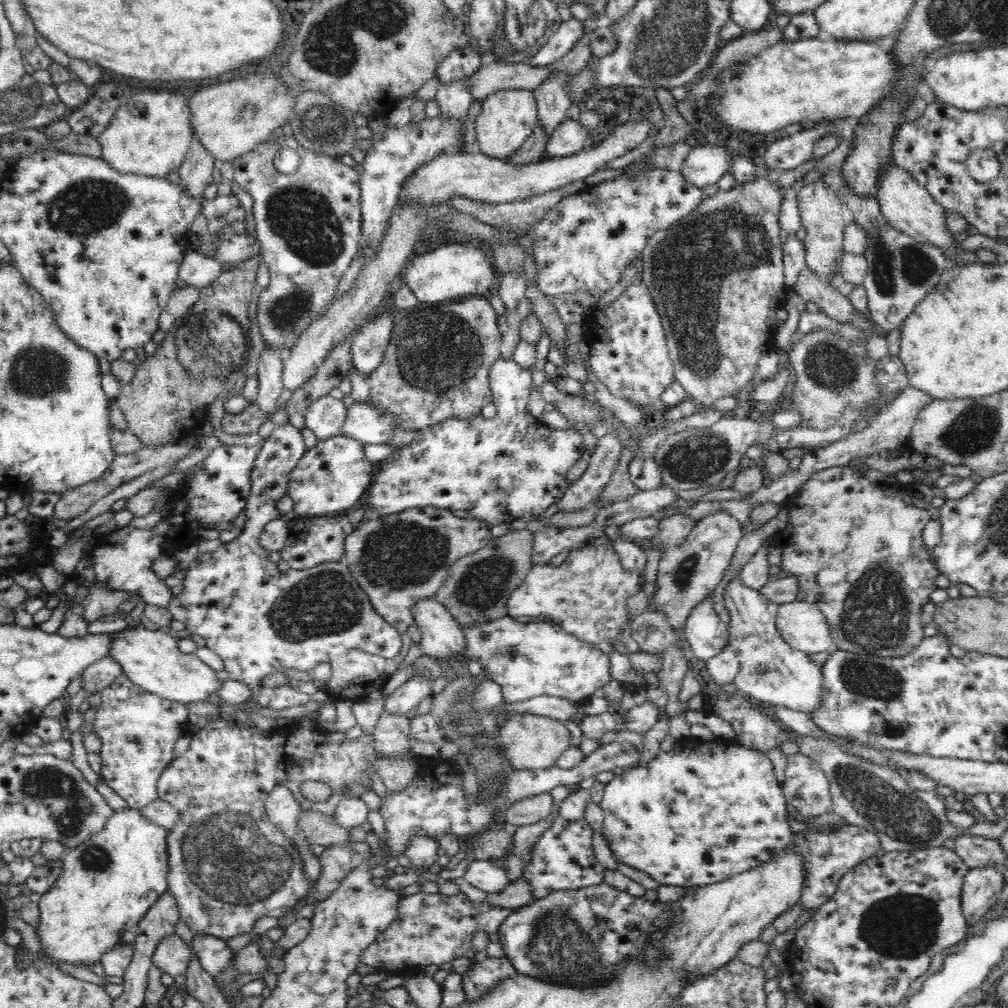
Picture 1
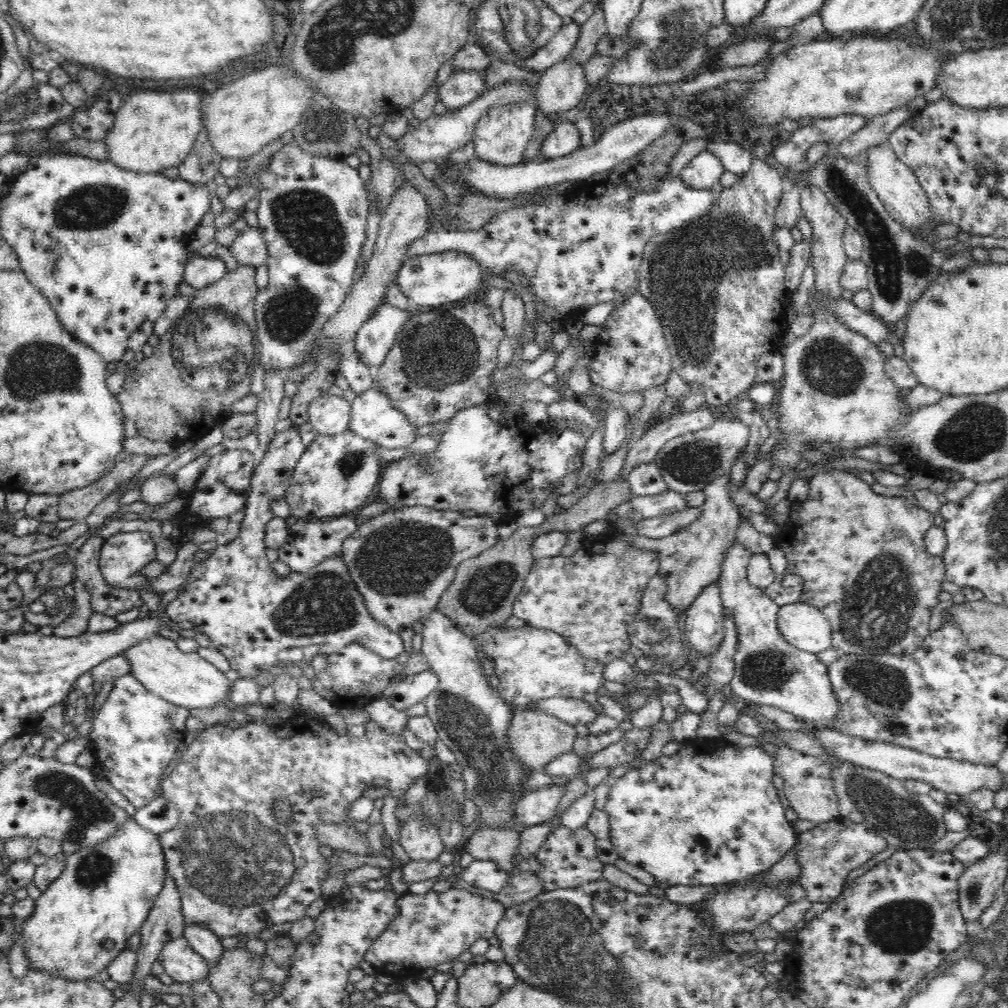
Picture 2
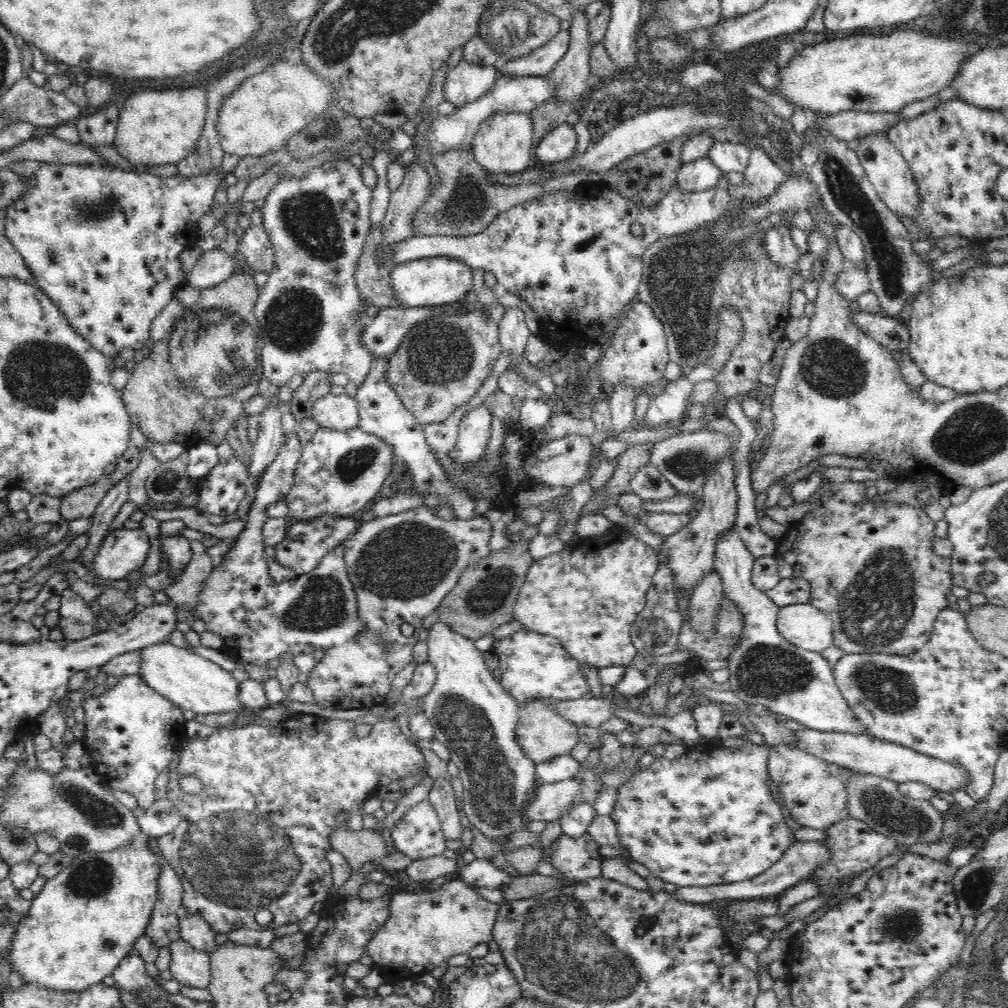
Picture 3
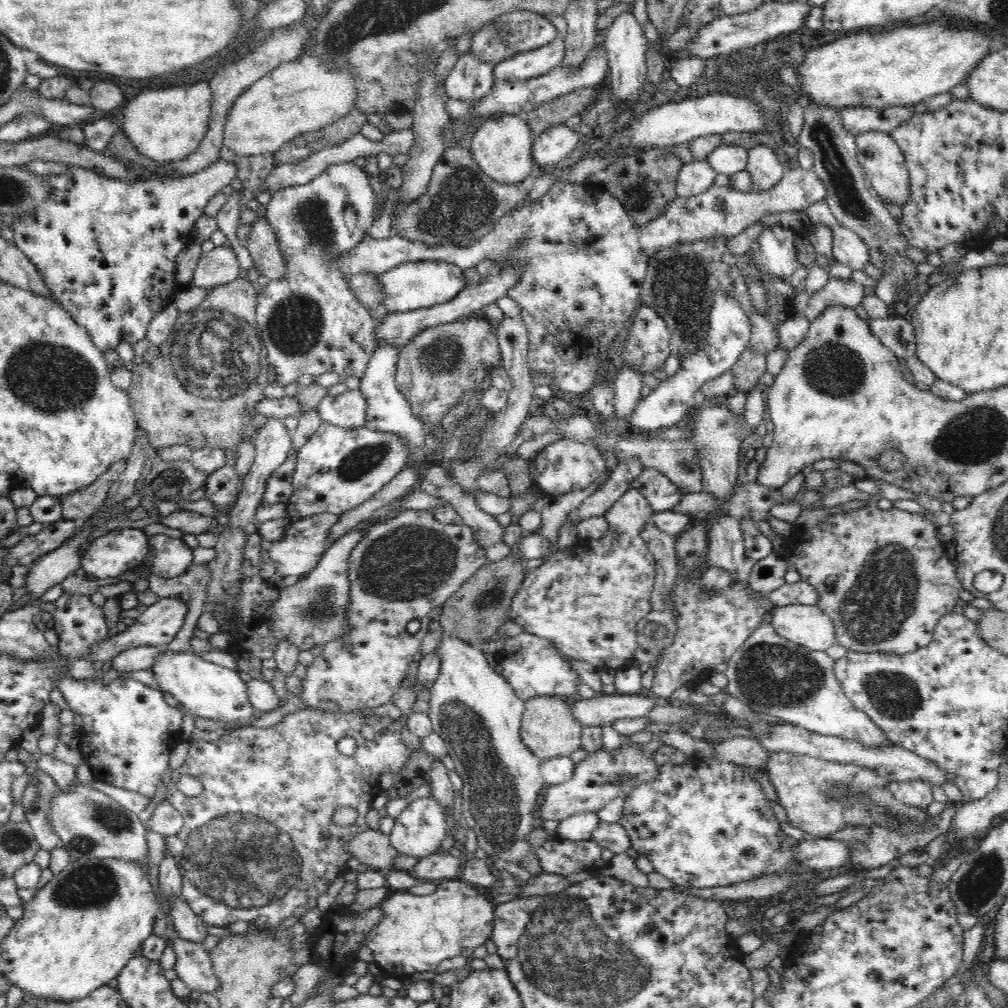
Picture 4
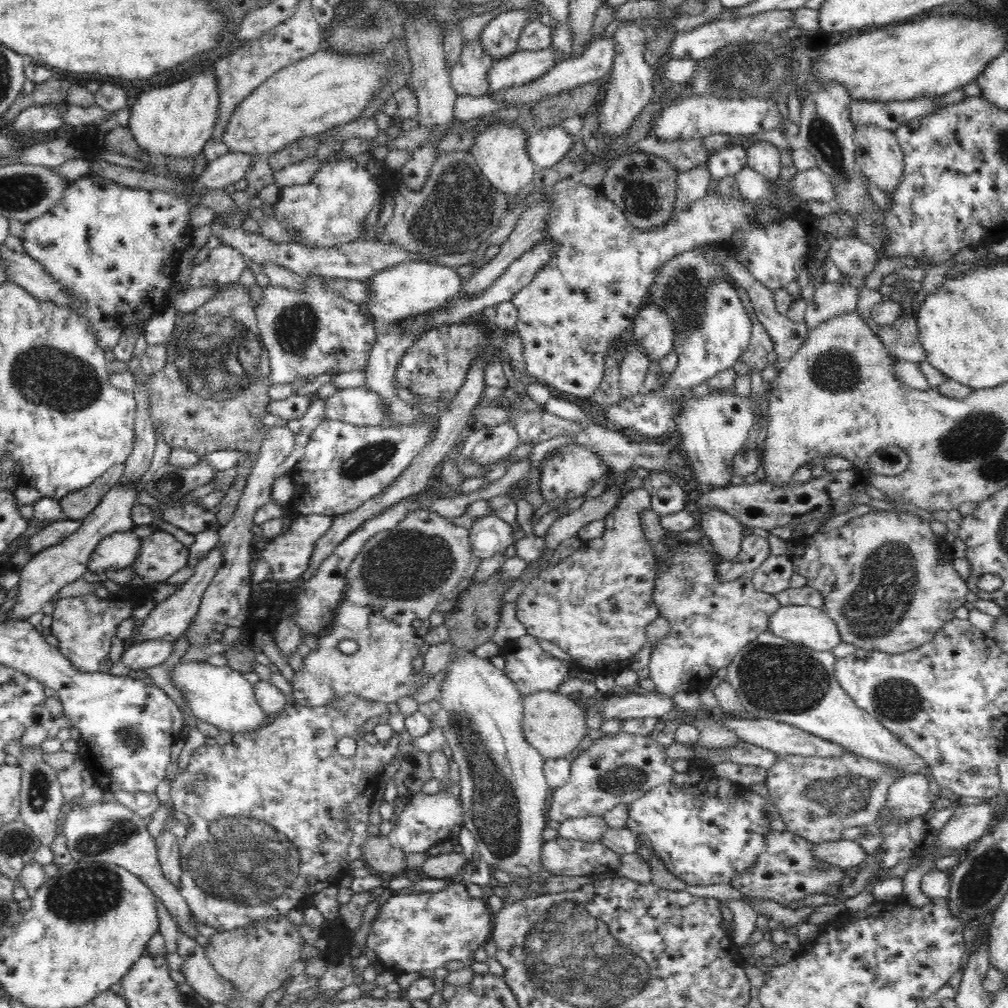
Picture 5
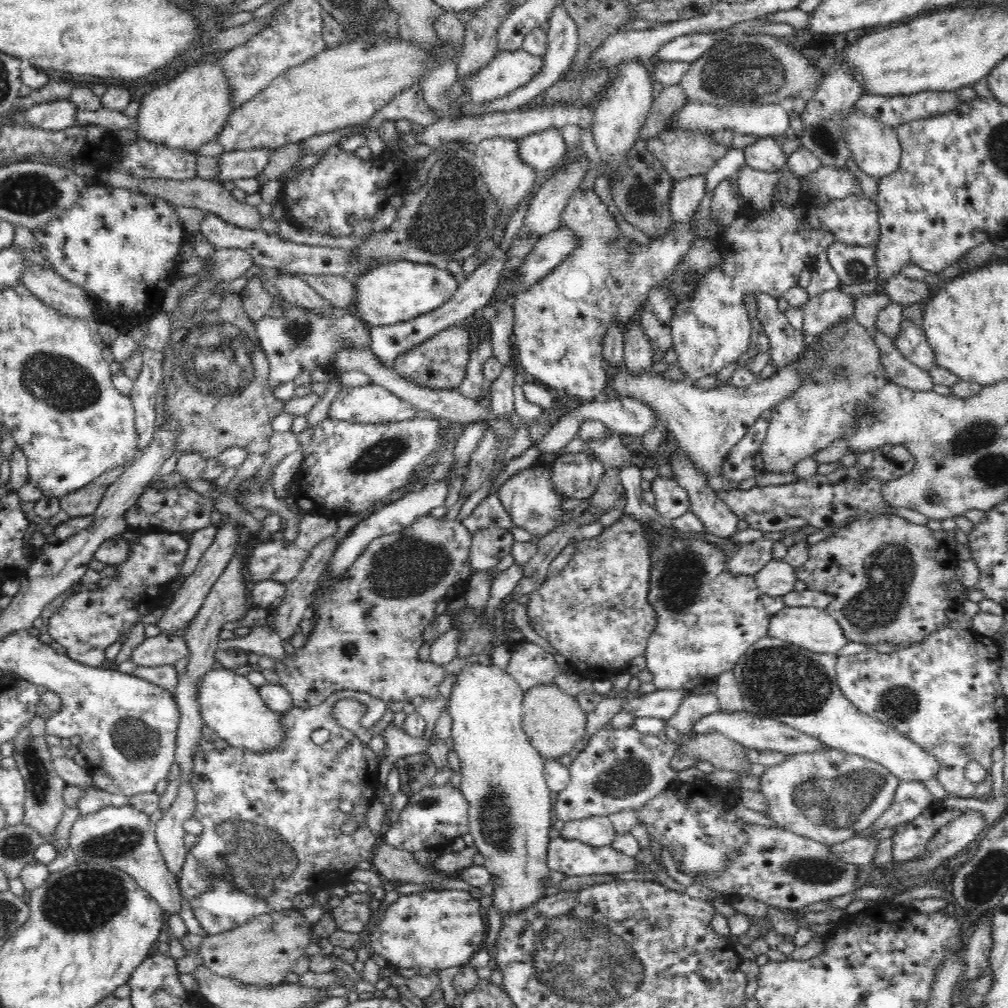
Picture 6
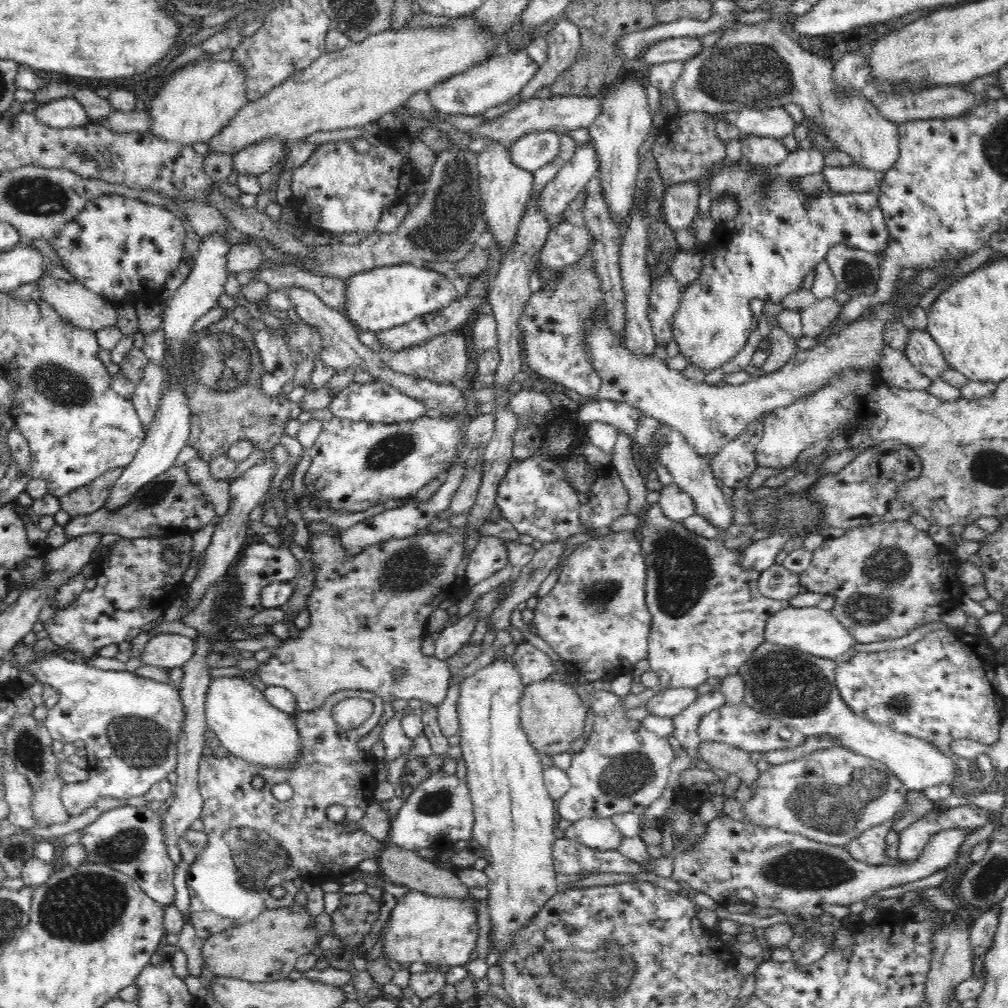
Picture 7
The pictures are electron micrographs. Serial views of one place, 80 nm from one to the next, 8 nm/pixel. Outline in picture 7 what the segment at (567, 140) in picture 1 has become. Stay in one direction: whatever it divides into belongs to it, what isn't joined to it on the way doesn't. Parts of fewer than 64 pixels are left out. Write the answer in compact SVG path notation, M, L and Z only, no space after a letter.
M534 131L517 138L510 147L512 163L530 173L559 161L560 136L556 131Z

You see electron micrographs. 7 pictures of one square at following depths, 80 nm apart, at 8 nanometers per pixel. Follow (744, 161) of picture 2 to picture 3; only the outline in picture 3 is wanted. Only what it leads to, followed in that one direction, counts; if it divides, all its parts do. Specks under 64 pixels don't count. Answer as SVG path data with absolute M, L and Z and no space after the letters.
M715 141L715 146L709 150L709 158L720 169L722 174L728 172L746 171L751 154L751 146L742 143L732 144L728 141Z

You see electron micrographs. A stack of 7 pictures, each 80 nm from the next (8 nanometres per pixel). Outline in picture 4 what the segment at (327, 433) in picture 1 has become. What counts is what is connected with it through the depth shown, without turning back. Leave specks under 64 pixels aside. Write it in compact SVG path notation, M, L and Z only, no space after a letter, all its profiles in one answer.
M348 389L337 396L327 394L316 409L324 423L341 428L361 428L366 424L368 401L360 389Z

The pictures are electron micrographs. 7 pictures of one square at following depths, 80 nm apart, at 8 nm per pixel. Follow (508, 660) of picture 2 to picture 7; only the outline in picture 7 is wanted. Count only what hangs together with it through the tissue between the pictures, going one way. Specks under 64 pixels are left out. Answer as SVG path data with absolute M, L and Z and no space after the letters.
M524 641L516 647L512 658L520 672L521 682L528 686L548 678L556 673L553 661L542 650Z

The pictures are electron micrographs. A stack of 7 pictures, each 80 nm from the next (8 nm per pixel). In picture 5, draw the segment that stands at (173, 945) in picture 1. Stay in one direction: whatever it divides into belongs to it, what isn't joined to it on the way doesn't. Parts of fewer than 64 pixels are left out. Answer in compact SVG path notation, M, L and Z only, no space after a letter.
M184 931L177 934L177 952L183 960L180 970L197 994L224 1005L234 998L234 984L214 970L204 947Z

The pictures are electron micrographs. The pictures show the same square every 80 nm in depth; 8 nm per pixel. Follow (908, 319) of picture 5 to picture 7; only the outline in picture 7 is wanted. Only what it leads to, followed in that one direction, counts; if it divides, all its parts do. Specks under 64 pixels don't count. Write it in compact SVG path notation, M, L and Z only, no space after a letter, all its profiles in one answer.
M926 329L908 332L904 352L912 366L932 381L938 380L940 374L944 374L946 370L953 369L942 356L940 346L934 342Z

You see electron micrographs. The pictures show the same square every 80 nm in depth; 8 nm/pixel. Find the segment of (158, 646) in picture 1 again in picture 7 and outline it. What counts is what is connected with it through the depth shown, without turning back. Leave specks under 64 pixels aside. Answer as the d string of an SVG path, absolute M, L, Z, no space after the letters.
M233 678L211 680L206 696L206 720L208 728L214 731L218 743L227 748L238 759L266 769L294 769L300 758L300 733L292 716L269 704L265 692L256 689L251 682Z

